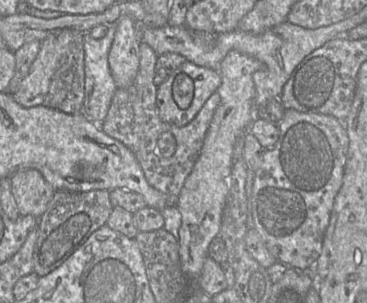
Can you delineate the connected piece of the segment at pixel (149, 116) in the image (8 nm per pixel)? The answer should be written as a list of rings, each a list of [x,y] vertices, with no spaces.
[[[140,42],[140,64],[135,80],[127,88],[116,89],[107,116],[99,126],[104,133],[119,140],[133,152],[144,172],[147,182],[167,197],[168,206],[176,206],[184,182],[191,173],[202,150],[210,123],[220,103],[220,95],[214,92],[195,118],[185,126],[178,127],[164,122],[159,116],[156,104],[158,87],[154,83],[154,77],[156,74],[157,59],[158,55],[155,51],[148,44]]]

